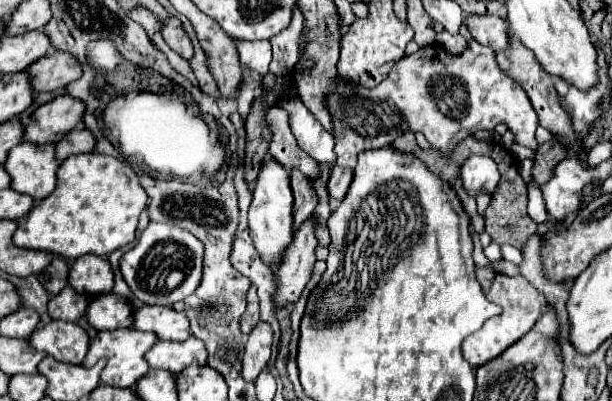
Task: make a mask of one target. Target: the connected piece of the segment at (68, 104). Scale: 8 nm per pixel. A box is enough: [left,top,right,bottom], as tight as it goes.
[24,96,84,144]

